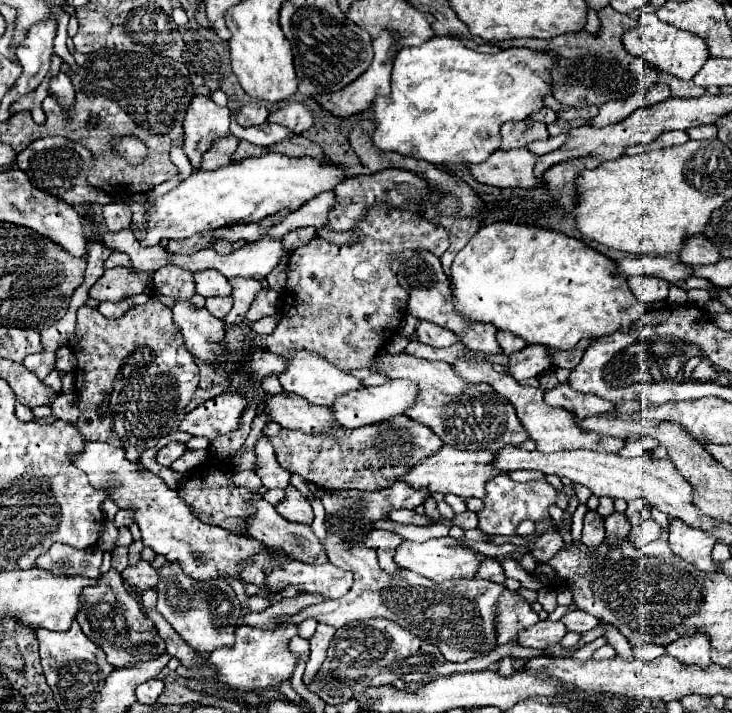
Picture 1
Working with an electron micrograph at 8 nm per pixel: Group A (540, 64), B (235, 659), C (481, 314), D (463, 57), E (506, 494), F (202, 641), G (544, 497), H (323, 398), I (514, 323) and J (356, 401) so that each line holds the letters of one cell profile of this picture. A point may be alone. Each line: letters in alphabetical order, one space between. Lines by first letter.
A D
B
C I
E G
F
H
J

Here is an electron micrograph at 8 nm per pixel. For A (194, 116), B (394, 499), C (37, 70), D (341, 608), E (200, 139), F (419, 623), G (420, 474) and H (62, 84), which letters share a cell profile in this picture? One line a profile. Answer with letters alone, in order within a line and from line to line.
A E
B
C
D F
G
H

